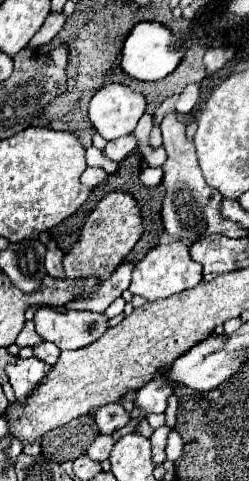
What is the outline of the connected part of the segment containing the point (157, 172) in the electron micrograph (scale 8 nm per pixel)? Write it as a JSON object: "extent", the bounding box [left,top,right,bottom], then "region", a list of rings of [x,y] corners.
{"extent":[140,167,163,186],"region":[[[146,167],[140,173],[140,180],[145,186],[157,186],[163,179],[163,170],[161,167]]]}

